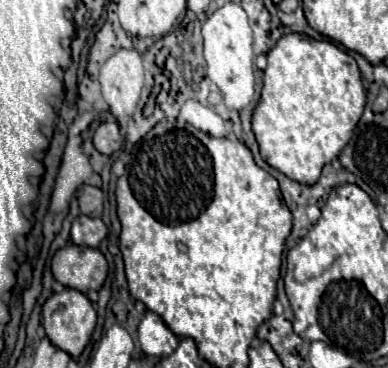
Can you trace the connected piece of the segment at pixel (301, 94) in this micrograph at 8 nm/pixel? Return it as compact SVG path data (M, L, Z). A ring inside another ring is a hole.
M300 33L284 35L268 51L264 87L254 111L252 129L264 161L292 181L314 185L322 167L348 145L362 117L366 93L356 61L330 41L314 41Z

